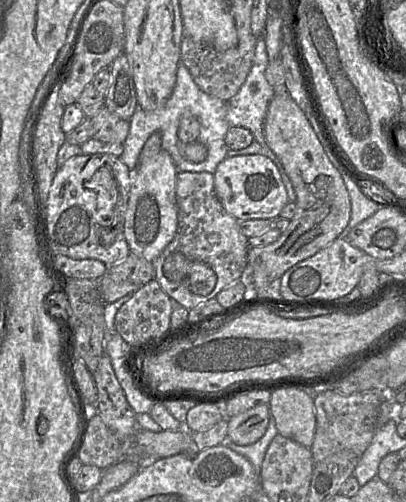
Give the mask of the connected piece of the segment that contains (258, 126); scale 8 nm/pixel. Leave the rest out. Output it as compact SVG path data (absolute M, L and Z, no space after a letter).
M261 35L257 37L254 59L244 83L242 84L238 92L228 101L226 101L226 119L230 126L241 126L248 129L252 133L254 140L257 141L262 147L263 155L270 158L278 168L279 173L281 175L281 179L286 188L288 201L296 202L296 194L293 189L292 183L284 171L283 165L281 164L275 153L267 145L264 136L264 120L266 117L268 105L274 96L274 89L268 83L265 77L265 70L268 65L268 62L269 59L266 50L265 40L264 37Z

